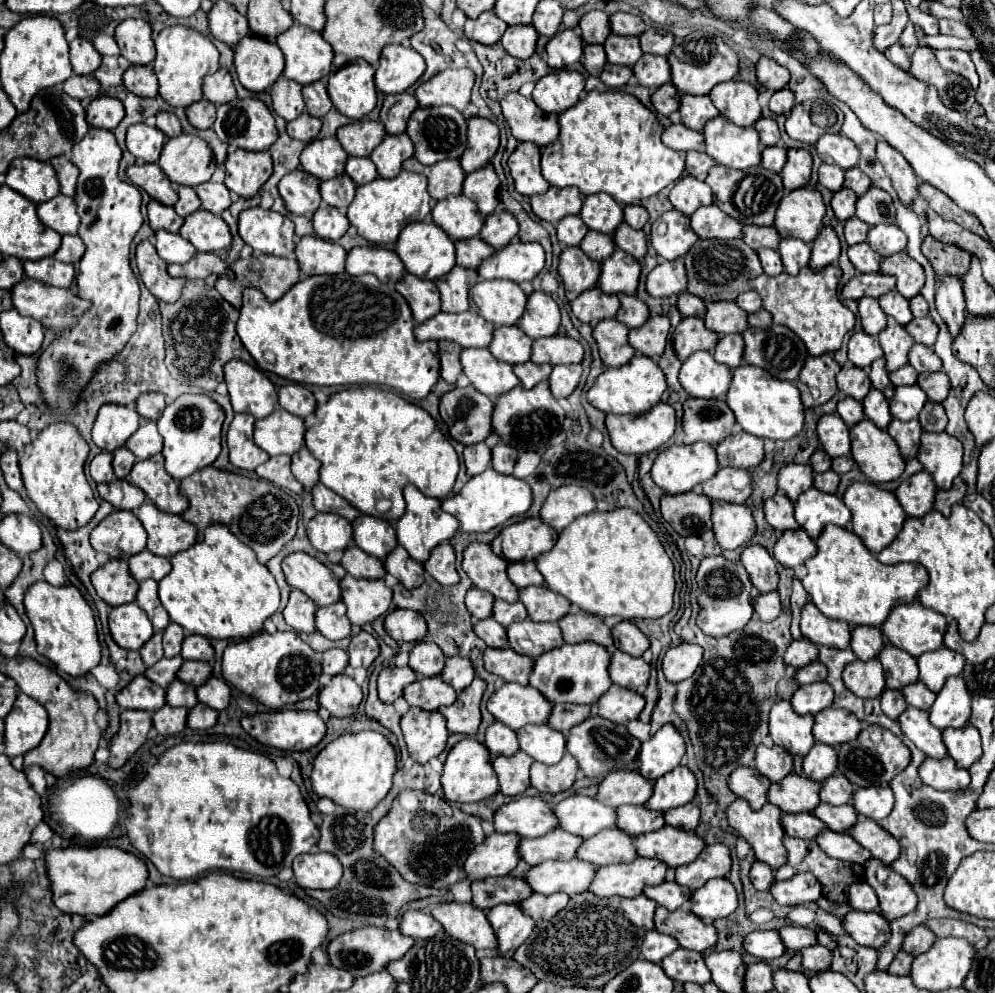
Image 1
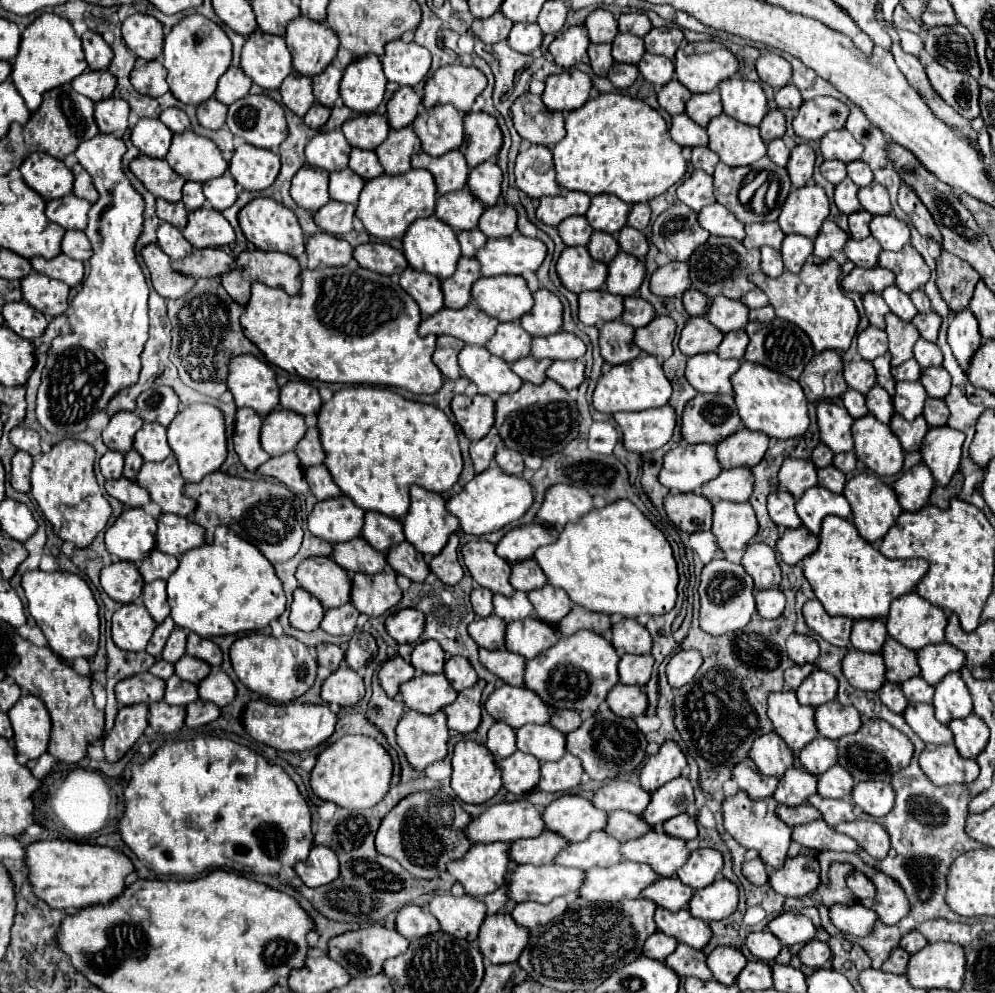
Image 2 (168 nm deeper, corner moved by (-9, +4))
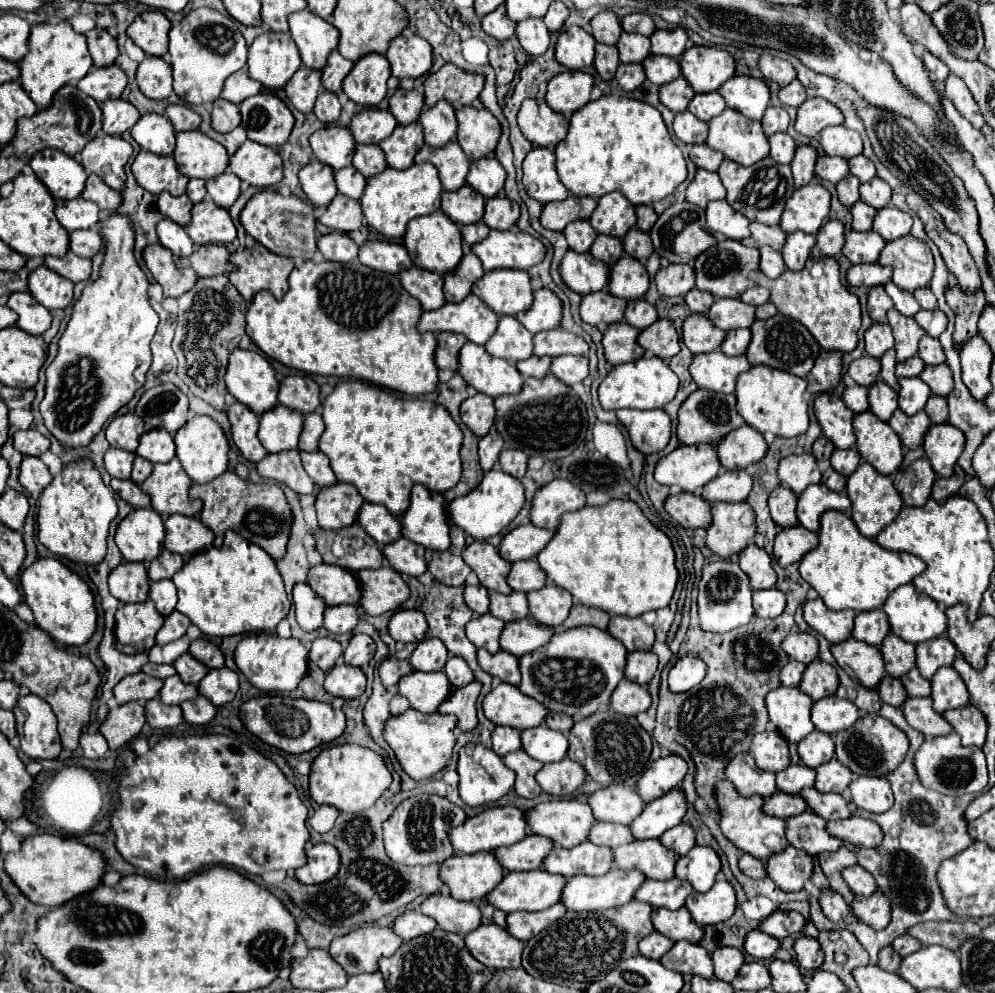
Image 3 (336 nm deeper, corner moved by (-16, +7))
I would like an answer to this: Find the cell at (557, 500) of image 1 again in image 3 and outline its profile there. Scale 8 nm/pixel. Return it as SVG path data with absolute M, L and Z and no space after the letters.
M554 479L544 485L536 495L530 511L530 519L536 527L556 531L560 517L570 511L578 511L586 505L586 493L566 479Z

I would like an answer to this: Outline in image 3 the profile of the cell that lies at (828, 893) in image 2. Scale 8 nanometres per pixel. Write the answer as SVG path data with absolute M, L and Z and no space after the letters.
M840 847L838 851L824 851L818 857L818 861L820 861L820 867L822 867L828 883L830 883L830 889L834 889L836 893L840 893L848 903L852 903L854 901L854 893L850 891L848 883L844 881L842 869L846 869L850 865L856 865L858 863L856 855L850 849Z

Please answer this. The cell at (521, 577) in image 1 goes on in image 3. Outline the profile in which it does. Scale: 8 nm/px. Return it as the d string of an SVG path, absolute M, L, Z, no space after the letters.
M536 559L518 561L512 565L512 571L508 575L508 585L514 591L524 591L524 593L534 591L534 589L542 589L546 585L546 573L536 563Z

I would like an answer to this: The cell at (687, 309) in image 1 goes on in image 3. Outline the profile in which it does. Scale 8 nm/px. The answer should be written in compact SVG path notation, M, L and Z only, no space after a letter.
M692 289L686 297L684 297L688 309L692 313L708 313L708 309L714 303L714 295L708 291L700 291L700 289Z

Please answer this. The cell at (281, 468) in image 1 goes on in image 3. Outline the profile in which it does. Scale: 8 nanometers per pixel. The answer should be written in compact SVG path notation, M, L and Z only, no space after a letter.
M288 449L288 451L266 455L256 465L256 469L258 469L260 477L272 479L276 483L286 483L300 495L314 493L314 483L312 483L312 479L308 479L308 475L302 467L298 449Z

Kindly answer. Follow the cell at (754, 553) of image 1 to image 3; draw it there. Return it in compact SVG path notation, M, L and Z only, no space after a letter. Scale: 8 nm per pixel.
M750 543L744 553L740 553L740 567L750 577L750 585L754 591L758 589L772 589L776 585L776 571L772 569L772 557Z

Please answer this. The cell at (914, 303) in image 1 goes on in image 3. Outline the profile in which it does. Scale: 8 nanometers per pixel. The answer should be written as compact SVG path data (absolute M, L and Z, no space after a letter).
M928 287L914 291L914 297L918 299L922 309L936 309L936 297L934 297L934 293Z

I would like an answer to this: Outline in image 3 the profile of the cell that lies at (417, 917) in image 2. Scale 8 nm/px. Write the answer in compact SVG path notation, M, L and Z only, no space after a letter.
M404 911L394 921L394 931L404 939L410 941L418 935L434 931L438 925L434 919L428 919L428 915L422 915L420 911Z

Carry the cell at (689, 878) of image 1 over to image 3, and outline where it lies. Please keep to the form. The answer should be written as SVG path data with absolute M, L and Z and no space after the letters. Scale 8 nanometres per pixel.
M696 845L686 855L678 857L676 877L690 881L694 891L708 891L720 871L720 857L712 847Z

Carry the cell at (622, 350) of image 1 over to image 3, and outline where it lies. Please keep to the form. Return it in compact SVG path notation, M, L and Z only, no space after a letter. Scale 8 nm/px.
M620 321L620 323L612 323L606 331L604 331L604 355L608 359L608 363L612 365L620 365L626 361L636 361L644 355L644 349L638 345L638 329L630 327L628 323Z

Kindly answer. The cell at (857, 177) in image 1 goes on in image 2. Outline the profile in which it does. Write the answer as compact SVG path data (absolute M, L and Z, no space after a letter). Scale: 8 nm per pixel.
M855 160L855 162L849 162L847 164L847 176L857 184L857 186L869 186L873 182L873 172L871 168L861 162L861 160Z

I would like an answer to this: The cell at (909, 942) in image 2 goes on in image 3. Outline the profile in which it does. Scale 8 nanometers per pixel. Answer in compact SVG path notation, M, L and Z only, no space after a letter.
M900 935L894 943L892 943L892 947L896 947L896 951L898 951L898 955L902 955L902 957L906 957L906 955L910 955L910 953L916 953L922 945L920 945L920 941L916 939L916 937L912 937L912 935Z

